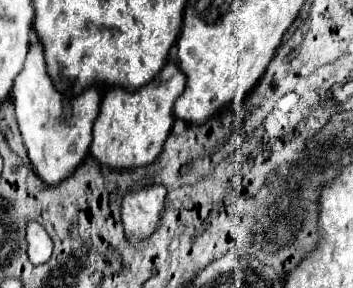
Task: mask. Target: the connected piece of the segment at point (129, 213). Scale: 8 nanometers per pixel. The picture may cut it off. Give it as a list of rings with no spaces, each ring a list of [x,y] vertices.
[[[160,184],[132,190],[122,198],[122,224],[132,244],[148,238],[164,210],[166,188]]]

